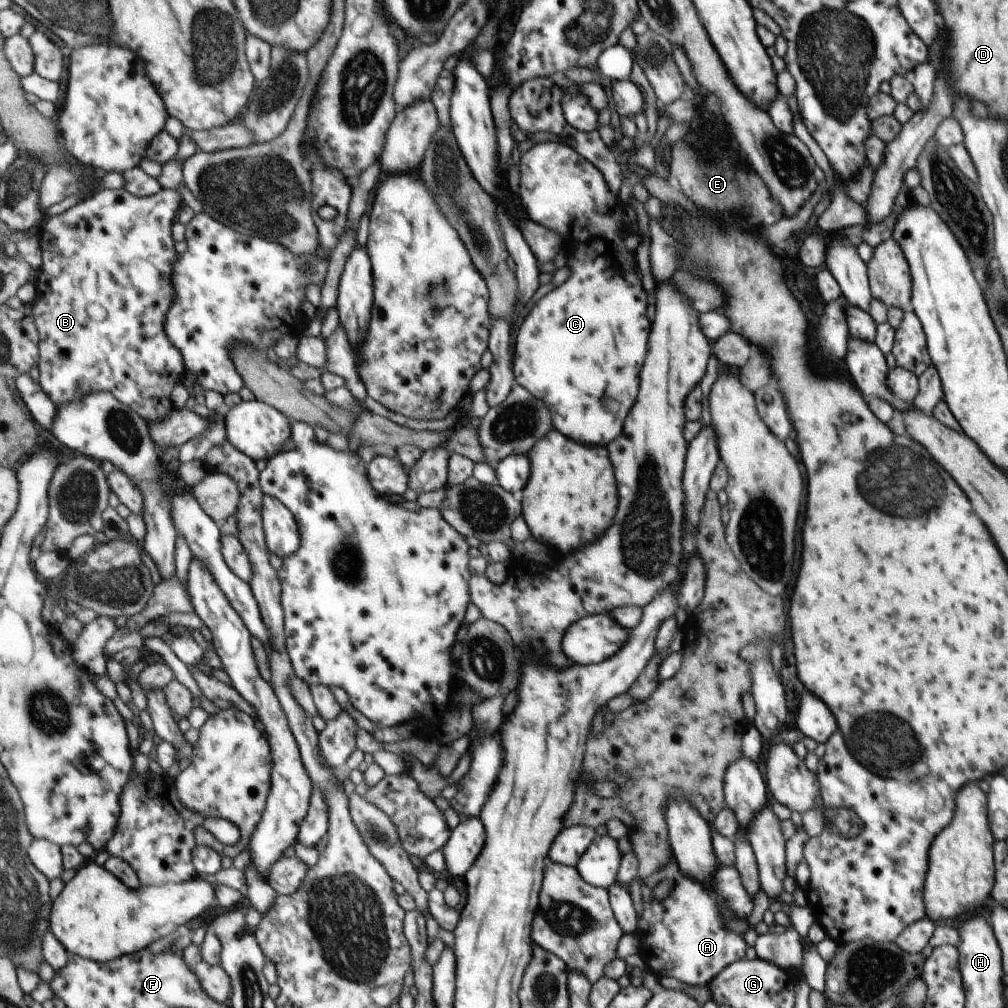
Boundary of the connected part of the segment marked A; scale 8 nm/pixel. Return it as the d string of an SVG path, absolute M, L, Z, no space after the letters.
M674 855L664 866L662 874L672 878L666 880L674 882L672 892L663 902L654 898L652 886L644 886L642 890L643 908L638 918L637 932L640 934L639 948L643 962L647 971L658 978L670 976L689 986L706 986L729 964L744 958L747 947L742 934L732 932L724 924L722 904L726 904L736 916L748 916L752 912L752 898L744 890L736 867L718 863L710 888L704 882L684 876Z

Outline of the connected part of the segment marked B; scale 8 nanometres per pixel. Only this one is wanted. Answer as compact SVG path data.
M124 186L122 189L100 190L94 198L85 201L80 200L77 205L59 215L44 220L41 224L38 237L43 246L44 264L42 270L39 271L40 275L36 282L39 293L32 308L32 315L36 319L42 338L42 344L40 344L41 359L38 366L41 372L39 381L46 394L56 402L59 408L66 406L68 402L82 400L92 392L113 392L118 400L130 405L130 408L135 408L138 414L142 414L149 424L166 420L177 409L174 400L172 400L172 394L188 373L188 366L186 366L186 356L170 340L170 336L166 332L166 318L170 316L170 310L174 308L173 296L176 296L176 288L172 284L172 276L174 276L174 266L181 257L176 252L176 240L174 240L174 234L172 234L172 226L177 222L184 204L184 196L182 196L179 189L163 188L160 194L139 197L132 194Z

